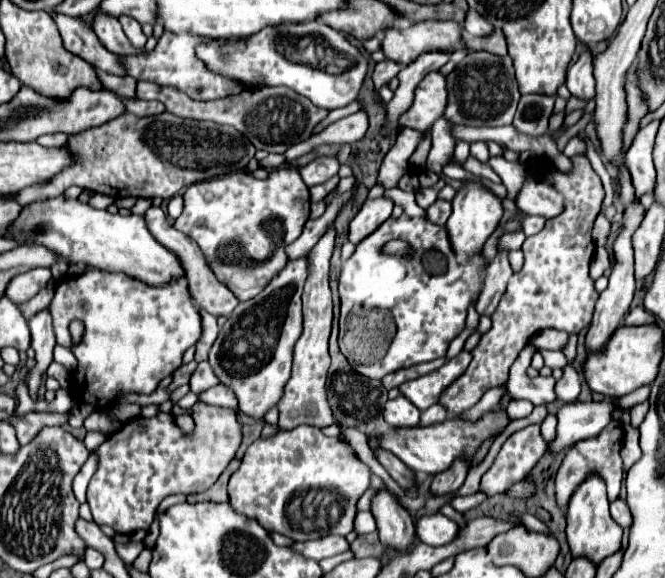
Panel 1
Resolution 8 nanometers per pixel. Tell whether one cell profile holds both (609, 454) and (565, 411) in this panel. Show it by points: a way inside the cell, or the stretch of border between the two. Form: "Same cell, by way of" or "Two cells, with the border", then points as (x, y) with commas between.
Two cells, with the border (567, 449), (575, 444), (575, 442), (579, 442), (579, 440), (593, 438), (593, 436), (604, 430), (605, 426), (608, 426), (614, 420)

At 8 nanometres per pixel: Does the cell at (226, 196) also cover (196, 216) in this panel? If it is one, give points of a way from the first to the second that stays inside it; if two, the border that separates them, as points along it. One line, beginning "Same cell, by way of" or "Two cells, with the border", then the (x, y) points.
Same cell, by way of (212, 209)

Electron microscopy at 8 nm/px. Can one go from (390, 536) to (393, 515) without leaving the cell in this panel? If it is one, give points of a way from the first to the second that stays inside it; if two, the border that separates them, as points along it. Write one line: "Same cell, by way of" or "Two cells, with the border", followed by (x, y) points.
Same cell, by way of (384, 525)

